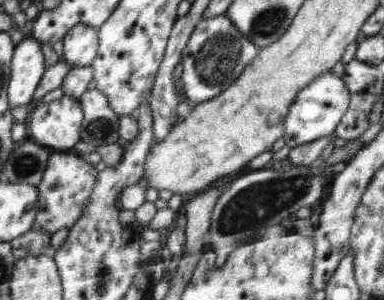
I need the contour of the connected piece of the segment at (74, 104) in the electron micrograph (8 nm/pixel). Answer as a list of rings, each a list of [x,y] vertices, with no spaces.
[[[63,95],[59,100],[40,103],[30,116],[30,139],[54,151],[72,148],[81,137],[84,109],[81,101]]]

